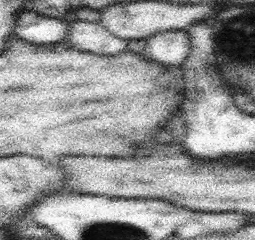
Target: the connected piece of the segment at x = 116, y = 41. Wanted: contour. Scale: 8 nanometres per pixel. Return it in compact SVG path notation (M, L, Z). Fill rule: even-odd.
M76 20L70 26L67 39L74 47L92 53L118 55L127 50L127 41L115 36L108 28L97 22Z

